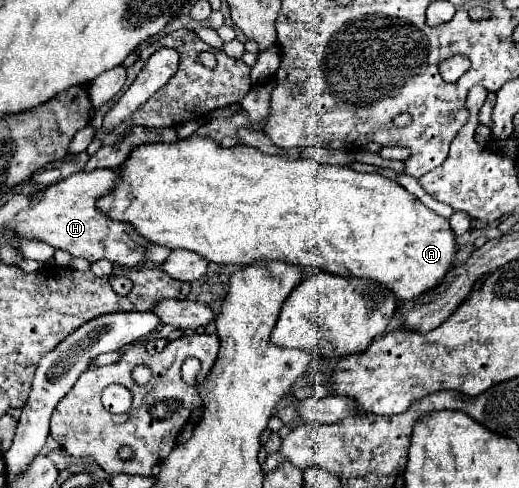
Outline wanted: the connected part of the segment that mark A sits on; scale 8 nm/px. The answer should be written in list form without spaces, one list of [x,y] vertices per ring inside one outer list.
[[[189,137],[189,139],[177,141],[175,145],[145,145],[143,149],[135,149],[135,153],[131,153],[131,161],[127,161],[127,165],[119,167],[119,171],[123,175],[123,181],[119,183],[115,193],[101,197],[97,203],[103,213],[107,213],[111,219],[127,221],[127,223],[135,225],[135,229],[143,237],[147,237],[149,241],[153,241],[157,245],[165,245],[169,249],[189,249],[189,251],[195,251],[213,263],[251,265],[251,263],[267,259],[267,261],[283,261],[283,263],[297,265],[297,267],[309,265],[309,267],[317,267],[317,269],[323,269],[323,271],[339,275],[339,277],[349,277],[349,279],[357,277],[357,279],[381,283],[389,291],[393,291],[395,297],[401,301],[415,301],[423,293],[433,291],[435,287],[439,287],[443,283],[447,271],[455,265],[457,241],[455,241],[455,233],[449,225],[449,219],[427,209],[405,187],[401,187],[393,179],[383,177],[381,173],[359,173],[359,171],[353,171],[353,169],[343,167],[343,165],[325,165],[325,163],[317,163],[313,159],[285,159],[285,157],[265,155],[259,149],[249,147],[249,145],[235,145],[231,149],[225,149],[225,147],[219,147],[209,137]]]

